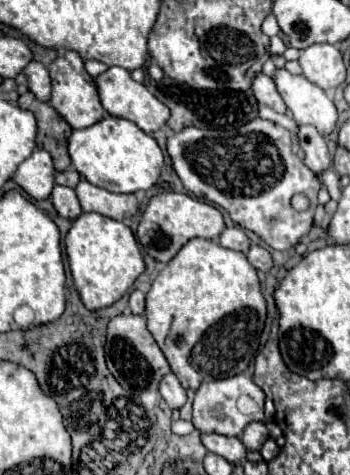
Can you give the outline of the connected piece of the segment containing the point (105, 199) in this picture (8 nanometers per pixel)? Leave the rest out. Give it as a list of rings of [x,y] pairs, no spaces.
[[[81,178],[75,192],[85,212],[97,212],[113,220],[125,220],[137,212],[135,194],[113,194],[105,188],[89,184],[85,178]]]

